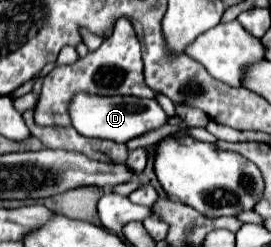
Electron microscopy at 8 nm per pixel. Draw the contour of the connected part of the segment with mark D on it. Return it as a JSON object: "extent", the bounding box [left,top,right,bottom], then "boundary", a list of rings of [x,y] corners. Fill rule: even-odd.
{"extent":[70,93,168,143],"boundary":[[[78,93],[70,103],[72,127],[86,137],[112,139],[118,143],[126,143],[134,137],[140,137],[152,129],[158,129],[168,123],[166,111],[160,107],[156,99],[140,99],[140,97],[98,97],[88,93]]]}

